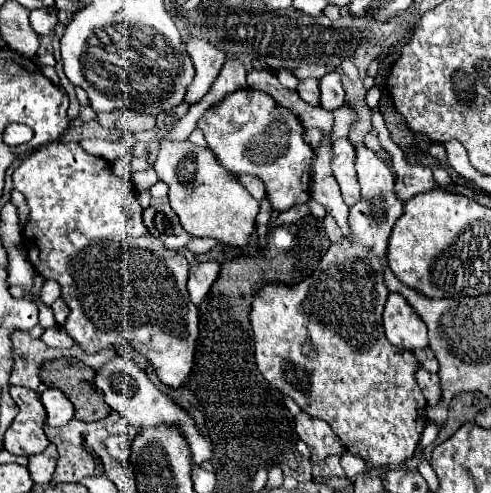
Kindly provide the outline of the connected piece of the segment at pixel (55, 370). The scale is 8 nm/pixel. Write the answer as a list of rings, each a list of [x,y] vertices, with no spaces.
[[[53,359],[45,361],[39,369],[39,379],[47,387],[61,389],[75,407],[75,419],[99,421],[111,413],[103,401],[103,393],[93,383],[93,369],[81,361]]]

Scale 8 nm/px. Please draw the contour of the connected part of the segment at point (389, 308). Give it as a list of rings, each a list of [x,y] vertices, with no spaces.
[[[389,293],[383,311],[383,327],[387,339],[401,349],[425,349],[427,341],[427,327],[421,317],[411,311],[411,305],[397,293]]]

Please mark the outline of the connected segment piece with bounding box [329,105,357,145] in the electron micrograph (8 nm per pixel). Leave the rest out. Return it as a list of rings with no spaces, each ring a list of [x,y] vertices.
[[[339,107],[337,111],[333,111],[333,117],[335,117],[335,121],[333,121],[333,131],[331,131],[331,145],[333,145],[333,141],[339,137],[347,137],[349,135],[349,127],[357,121],[357,115],[355,115],[355,111],[353,109],[349,109],[349,107]]]

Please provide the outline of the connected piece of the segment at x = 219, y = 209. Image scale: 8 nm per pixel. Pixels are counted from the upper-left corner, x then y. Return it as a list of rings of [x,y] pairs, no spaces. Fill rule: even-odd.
[[[163,141],[155,161],[155,171],[159,179],[169,185],[169,203],[185,231],[193,237],[215,239],[229,247],[245,249],[249,245],[255,231],[259,201],[253,199],[225,167],[219,167],[219,161],[209,149],[197,149],[189,141]]]

